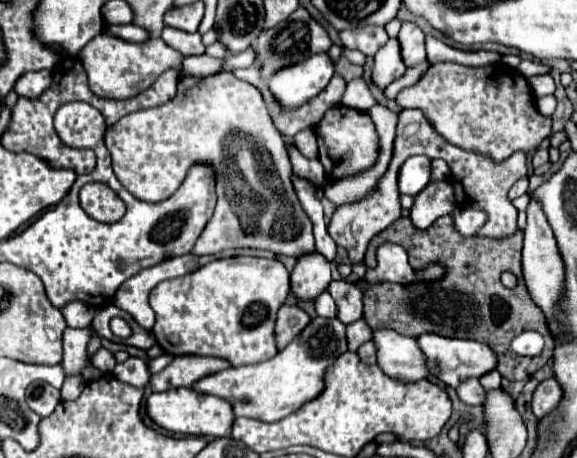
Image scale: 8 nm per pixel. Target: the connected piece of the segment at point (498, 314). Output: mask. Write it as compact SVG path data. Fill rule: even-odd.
M447 214L443 218L439 218L429 230L419 230L411 224L409 218L399 218L393 226L389 226L387 230L383 230L381 234L377 234L371 242L369 242L369 250L367 250L367 256L365 256L365 264L369 268L375 268L375 250L377 246L385 244L385 242L395 242L395 244L401 244L407 248L409 252L409 264L413 268L423 268L425 264L429 262L435 262L439 260L443 266L445 266L445 276L437 282L429 282L429 284L411 284L411 286L401 286L401 284L391 284L391 282L379 282L379 284L367 284L363 282L361 284L361 290L363 290L363 304L365 304L365 322L373 328L373 330L379 330L379 328L389 328L389 330L395 330L403 336L421 336L425 332L433 332L433 334L439 334L439 336L449 336L449 338L469 338L469 340L479 340L479 342L485 342L489 348L493 348L497 352L497 358L499 358L499 366L497 370L507 378L507 380L525 380L529 378L533 372L537 372L539 368L545 366L545 362L551 358L553 354L553 334L549 332L549 326L547 326L547 320L541 312L541 308L535 304L533 306L533 300L523 284L523 272L521 272L521 244L523 244L523 232L517 230L515 234L507 236L507 238L481 238L481 236L461 236L455 226L453 226L453 216ZM501 272L513 272L519 280L519 284L509 290L501 284L499 276ZM525 330L537 330L543 334L545 338L545 348L539 356L517 356L513 352L509 352L509 344L511 340L525 332Z

